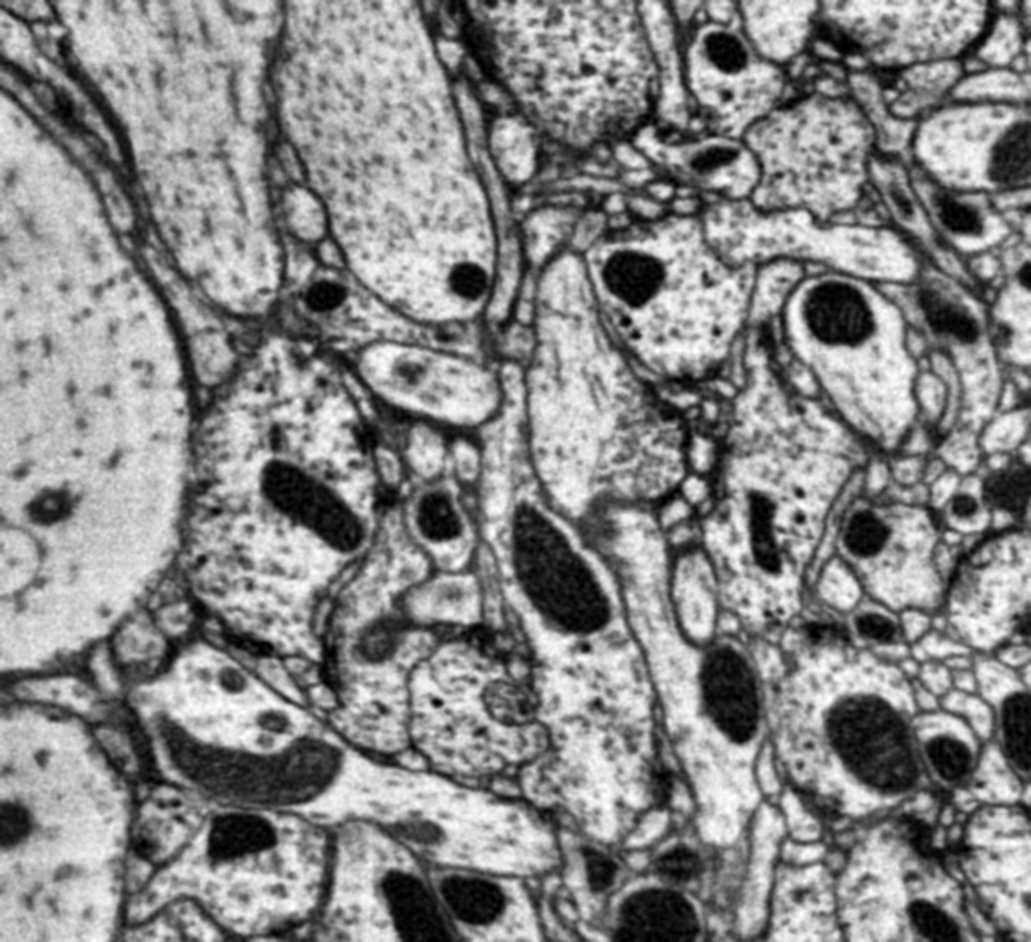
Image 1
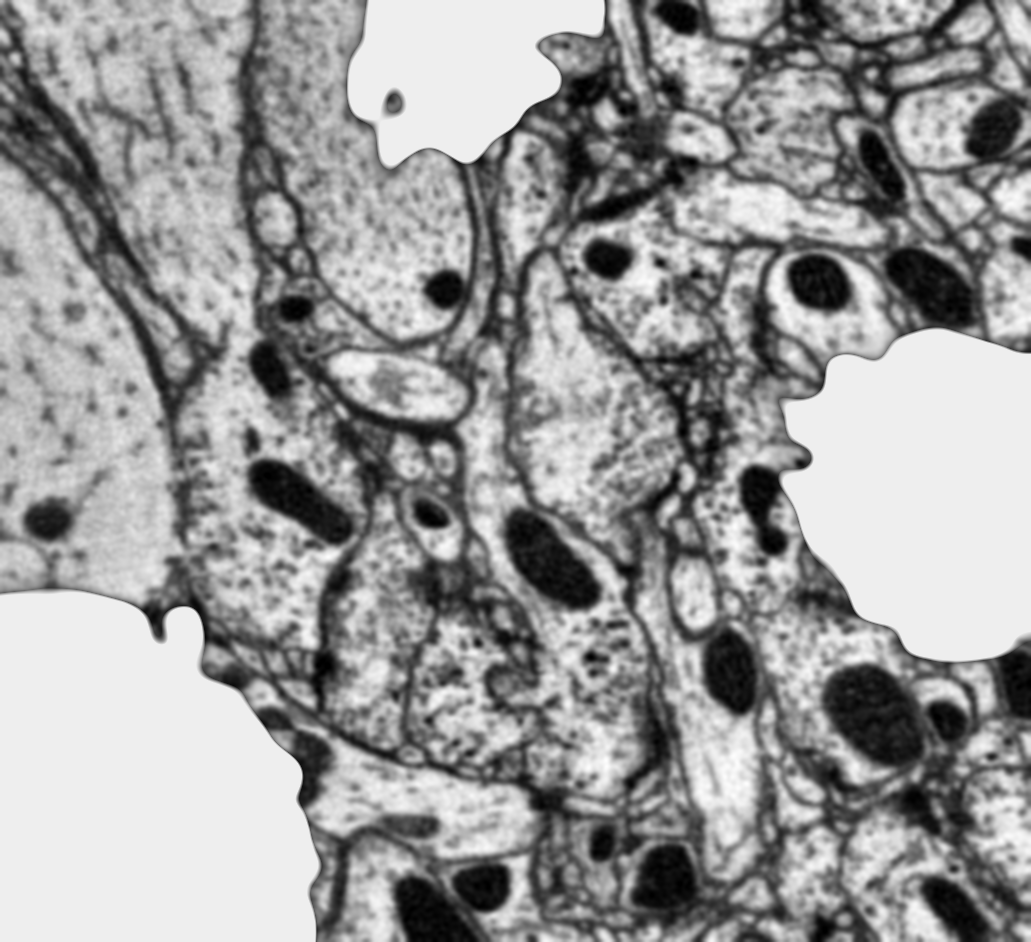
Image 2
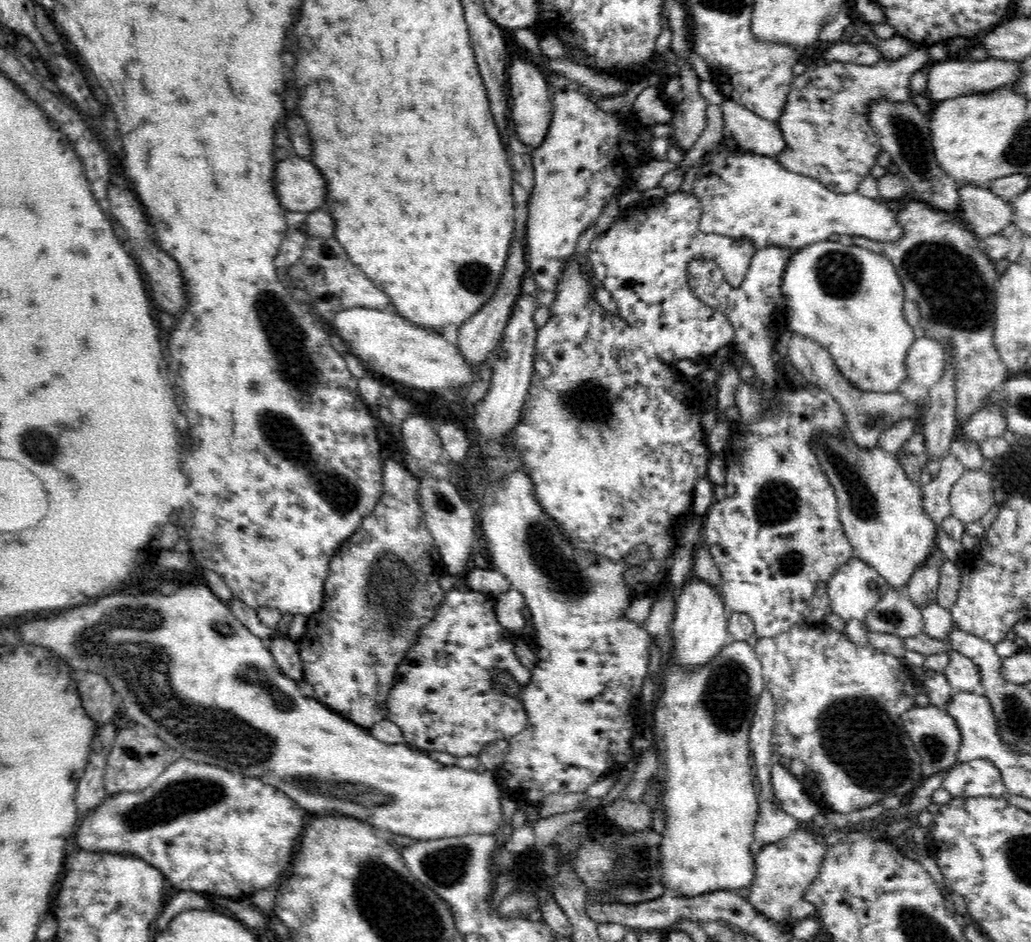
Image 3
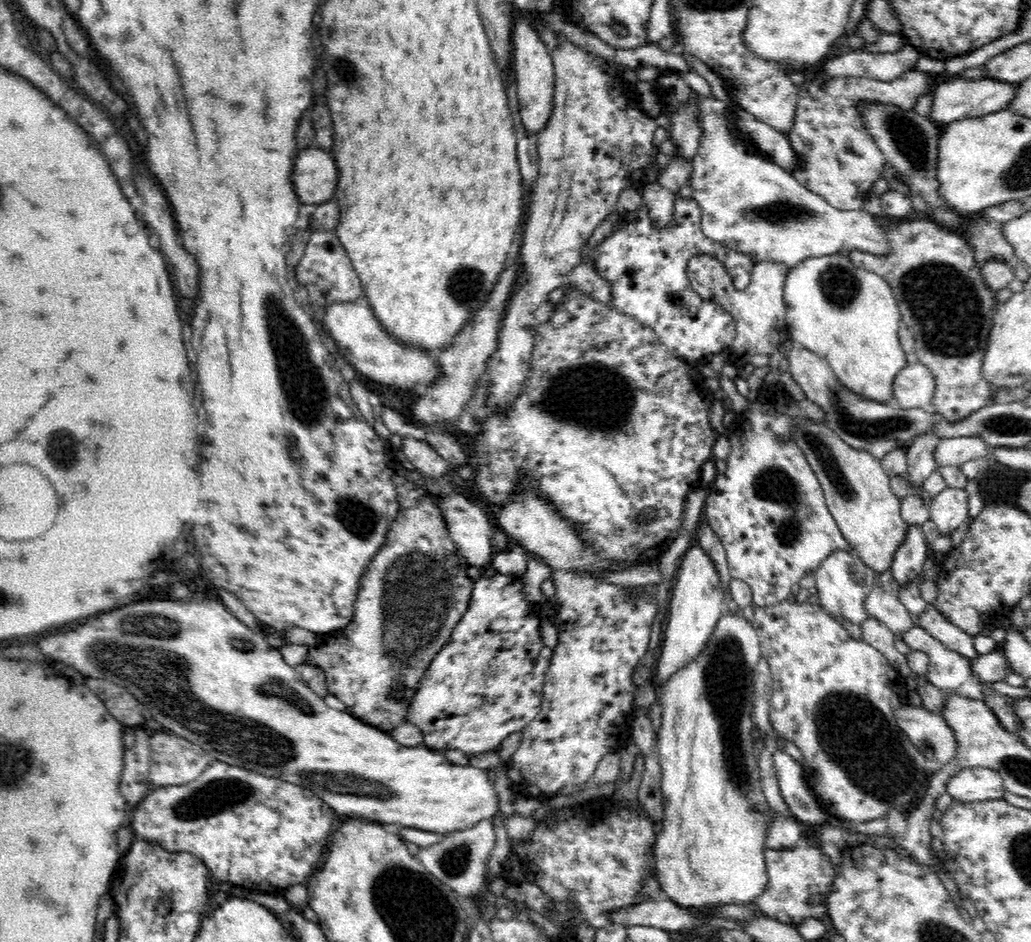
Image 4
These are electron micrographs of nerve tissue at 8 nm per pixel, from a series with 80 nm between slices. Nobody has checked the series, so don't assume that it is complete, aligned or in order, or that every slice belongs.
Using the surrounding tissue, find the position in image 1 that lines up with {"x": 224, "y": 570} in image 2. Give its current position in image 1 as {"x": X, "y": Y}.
{"x": 226, "y": 575}

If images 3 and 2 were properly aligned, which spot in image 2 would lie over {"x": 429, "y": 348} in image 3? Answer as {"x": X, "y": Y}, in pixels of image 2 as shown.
{"x": 412, "y": 376}

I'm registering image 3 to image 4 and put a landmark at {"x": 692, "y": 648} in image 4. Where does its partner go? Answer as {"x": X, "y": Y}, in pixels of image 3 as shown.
{"x": 692, "y": 682}

